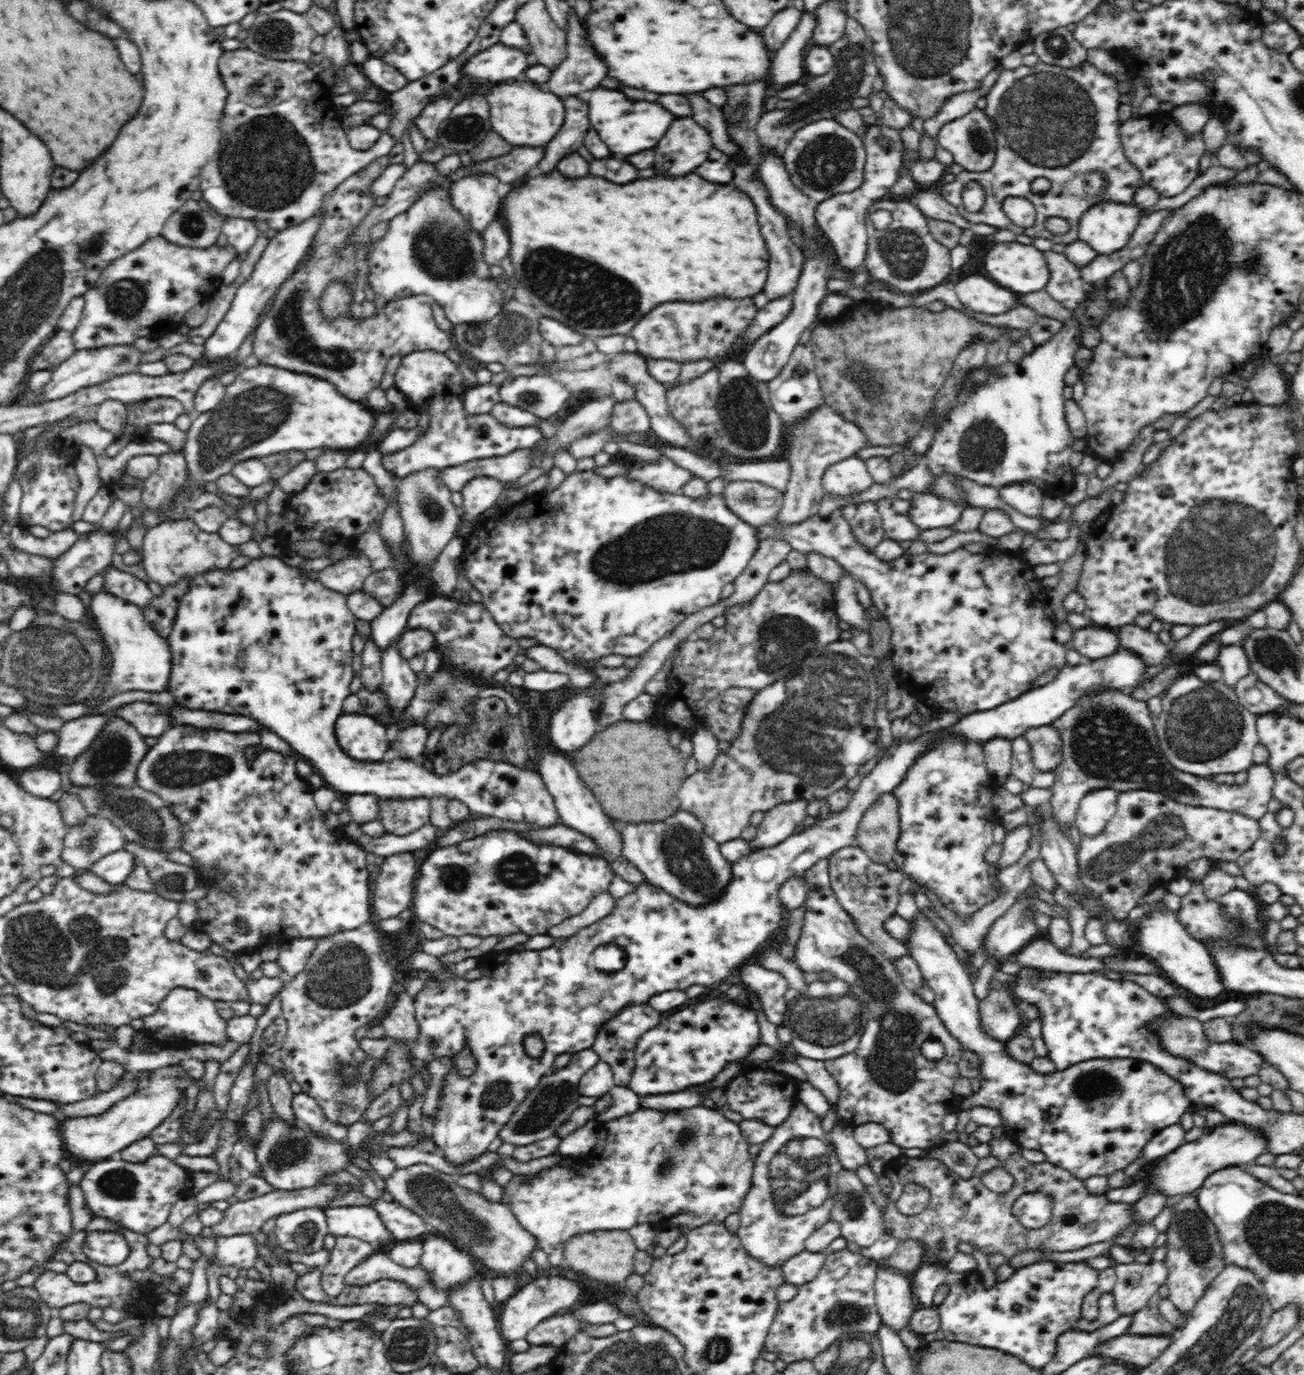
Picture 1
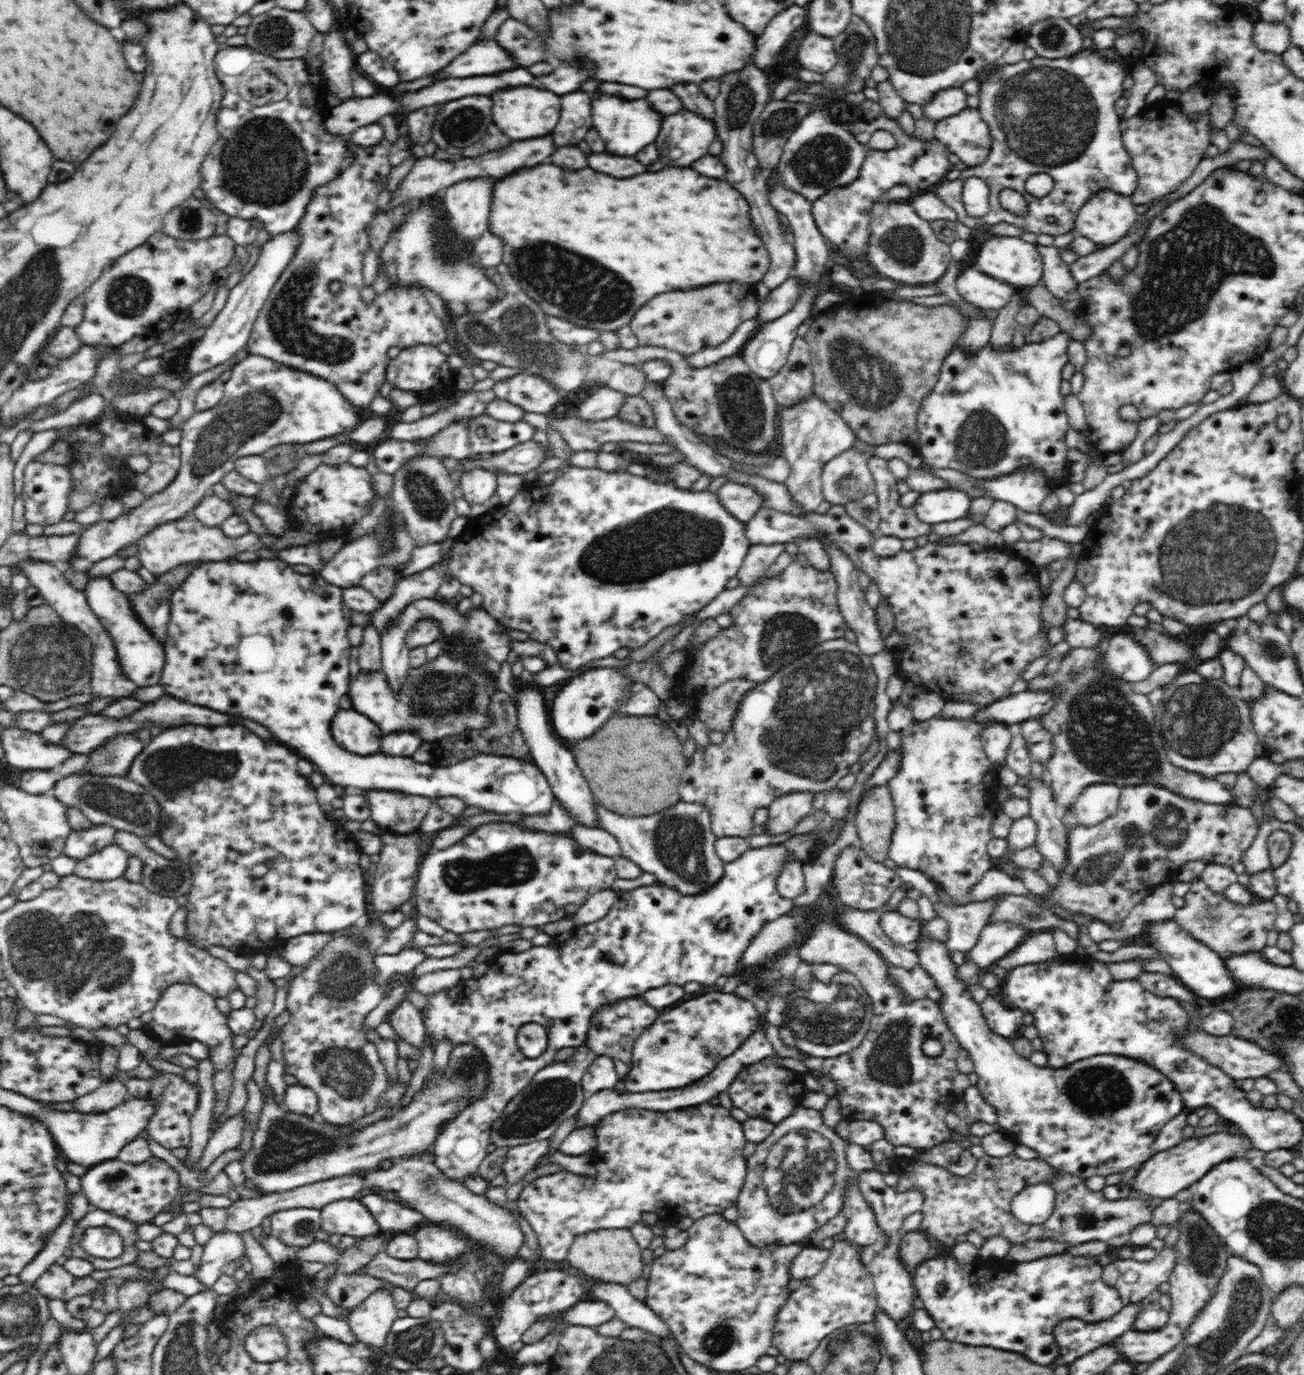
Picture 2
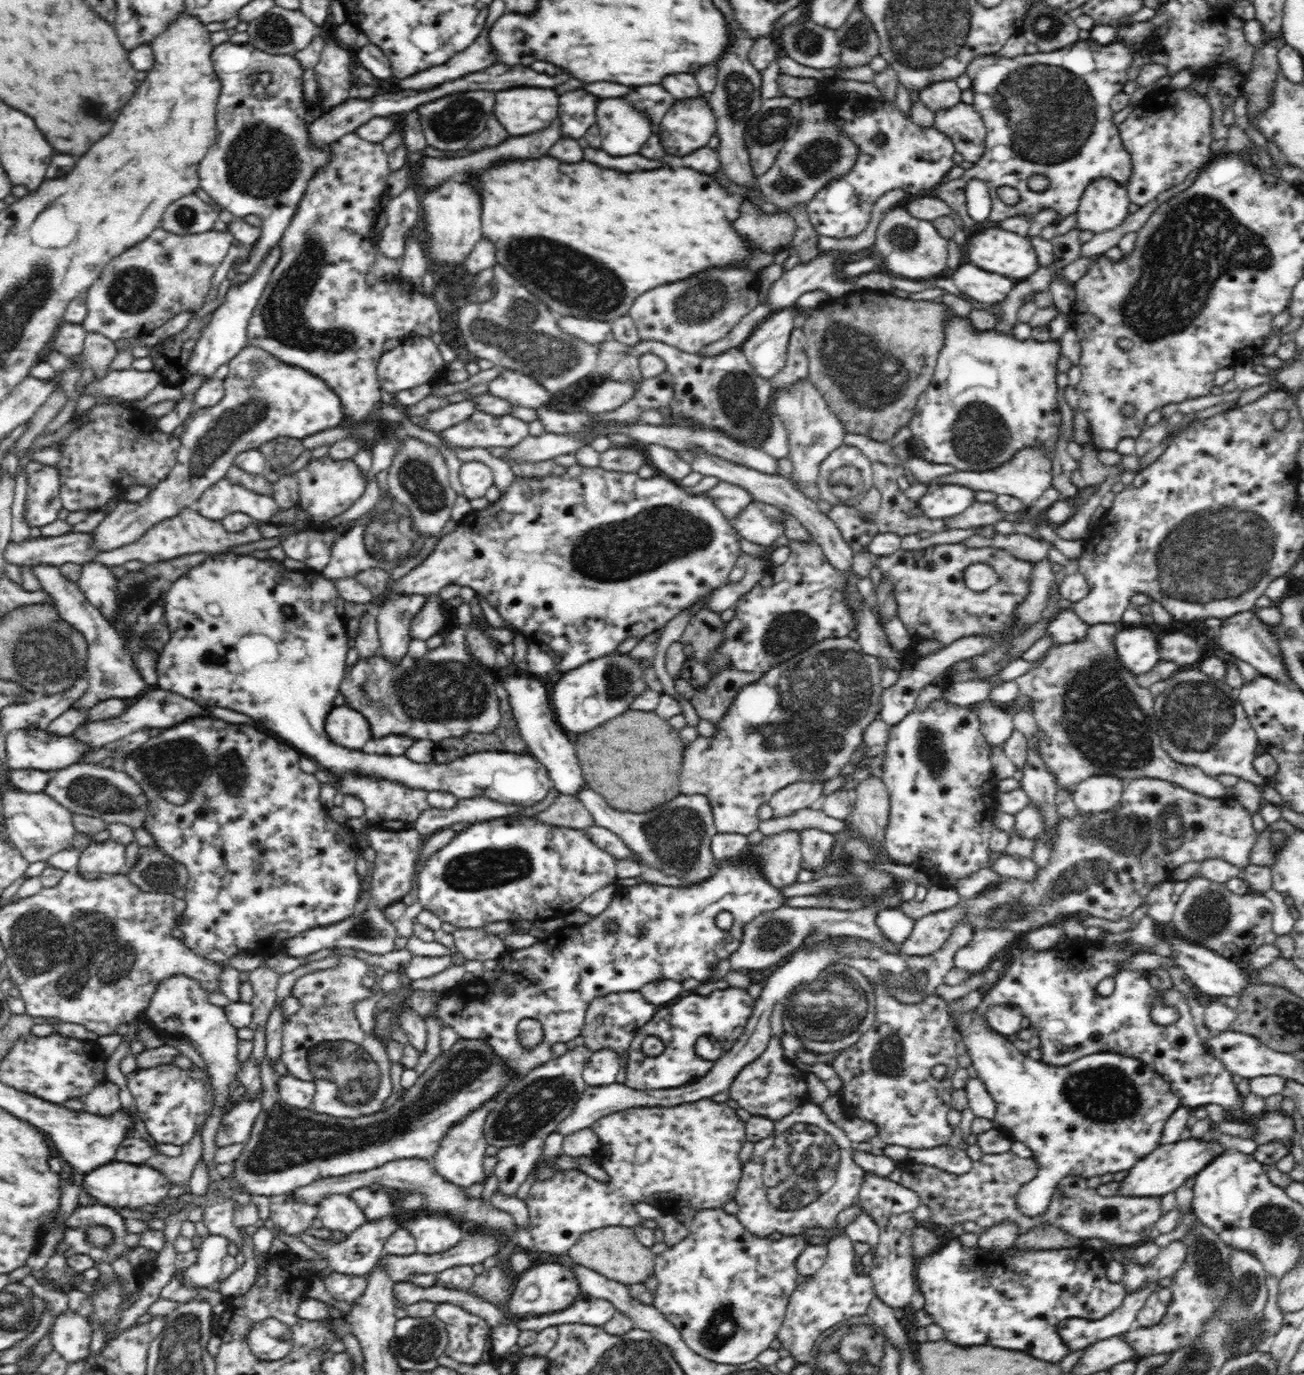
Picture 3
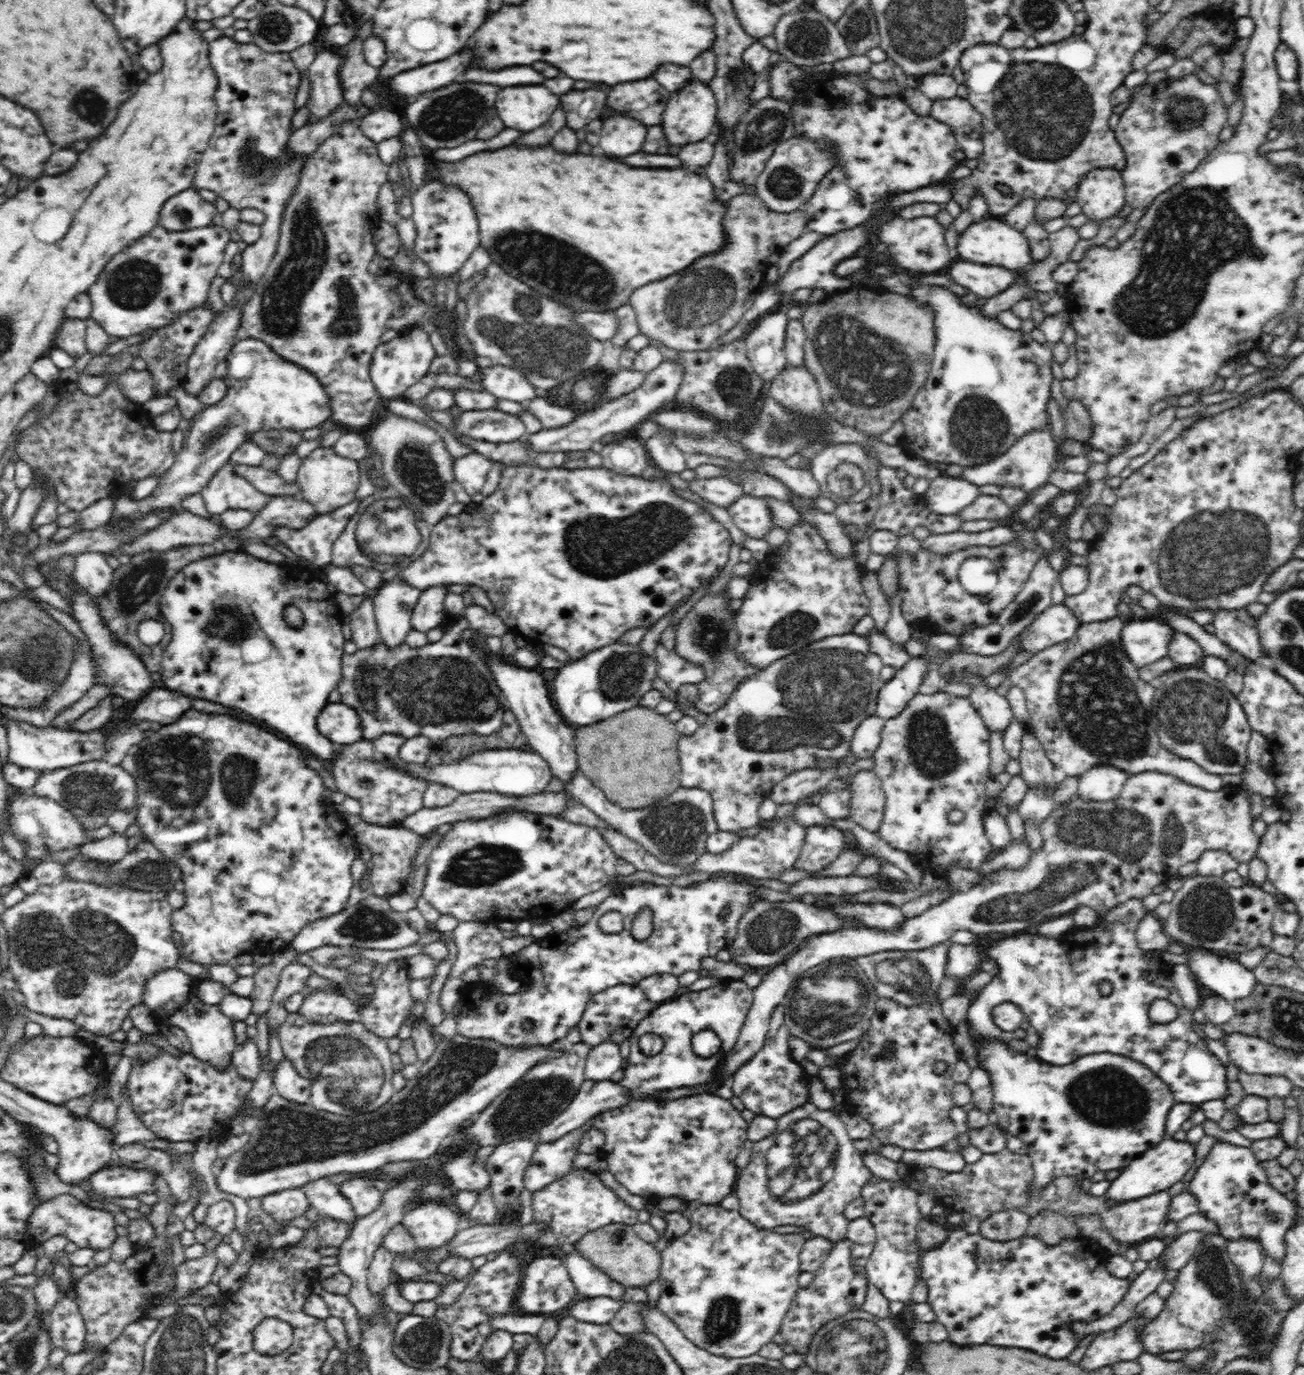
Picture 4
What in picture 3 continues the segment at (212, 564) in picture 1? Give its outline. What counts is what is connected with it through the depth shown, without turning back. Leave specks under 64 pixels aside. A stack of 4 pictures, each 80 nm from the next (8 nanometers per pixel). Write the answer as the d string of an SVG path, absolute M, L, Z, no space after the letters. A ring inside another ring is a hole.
M188 507L176 516L162 520L156 526L148 529L144 536L140 536L140 540L136 540L132 544L126 544L126 546L108 550L108 552L96 553L91 562L103 564L111 569L114 566L123 566L128 560L140 560L144 564L154 564L154 562L174 560L174 558L180 558L186 554L196 554L196 552L207 552L210 556L219 555L222 552L228 553L232 546L242 546L242 544L250 544L250 542L259 540L261 534L259 526L264 524L264 522L254 520L240 532L228 532L221 521L208 520Z

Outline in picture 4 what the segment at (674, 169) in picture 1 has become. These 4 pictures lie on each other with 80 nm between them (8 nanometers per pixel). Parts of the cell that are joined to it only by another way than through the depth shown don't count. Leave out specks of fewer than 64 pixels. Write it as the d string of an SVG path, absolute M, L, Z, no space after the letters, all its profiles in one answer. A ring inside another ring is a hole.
M690 80L682 90L671 92L662 115L662 128L668 144L680 146L704 141L706 136L715 131L717 124L717 104L714 93L708 84L699 80Z

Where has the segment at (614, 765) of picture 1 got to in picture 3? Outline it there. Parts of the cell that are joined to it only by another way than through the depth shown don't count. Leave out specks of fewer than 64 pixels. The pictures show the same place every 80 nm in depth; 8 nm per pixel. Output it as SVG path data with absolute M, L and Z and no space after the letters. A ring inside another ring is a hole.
M628 710L602 728L580 734L573 745L580 758L584 780L592 790L600 792L612 808L628 812L648 812L681 793L680 784L676 784L674 778L680 776L684 745L678 730L668 720L658 716L656 711ZM644 768L648 768L648 780L640 776Z

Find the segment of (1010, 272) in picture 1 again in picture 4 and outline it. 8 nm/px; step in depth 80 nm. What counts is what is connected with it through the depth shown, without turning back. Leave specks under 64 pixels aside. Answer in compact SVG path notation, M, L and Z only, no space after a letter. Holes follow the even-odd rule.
M988 216L980 221L973 221L967 229L959 235L957 251L959 259L972 261L976 264L987 264L988 266L1001 266L1013 270L1017 274L1028 268L1033 262L1028 246L1028 239L1008 225L1004 218Z

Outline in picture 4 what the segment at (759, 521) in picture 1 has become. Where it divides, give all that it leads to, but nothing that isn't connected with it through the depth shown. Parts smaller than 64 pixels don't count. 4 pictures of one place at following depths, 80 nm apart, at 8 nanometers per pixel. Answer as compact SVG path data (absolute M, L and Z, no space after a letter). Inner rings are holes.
M695 478L693 481L688 482L689 490L694 494L702 497L708 502L720 506L720 508L728 508L730 504L736 502L736 498L745 496L743 488L728 480L728 478L710 478L698 480Z

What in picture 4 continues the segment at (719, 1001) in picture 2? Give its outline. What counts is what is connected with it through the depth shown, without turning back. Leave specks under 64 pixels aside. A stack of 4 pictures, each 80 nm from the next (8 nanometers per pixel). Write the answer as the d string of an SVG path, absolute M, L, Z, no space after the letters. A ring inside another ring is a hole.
M722 980L719 985L703 991L681 991L676 997L659 1003L657 1007L640 1020L631 1034L631 1048L628 1066L623 1069L623 1079L618 1082L630 1090L635 1100L641 1100L655 1092L671 1091L684 1086L706 1085L706 1090L716 1090L718 1083L730 1085L732 1075L719 1076L717 1070L723 1058L732 1050L738 1040L749 1008L753 1003L753 990L743 980ZM711 1030L720 1037L720 1052L702 1058L691 1047L691 1040L697 1032ZM648 1032L658 1034L664 1040L663 1049L656 1055L644 1055L638 1048L638 1039Z

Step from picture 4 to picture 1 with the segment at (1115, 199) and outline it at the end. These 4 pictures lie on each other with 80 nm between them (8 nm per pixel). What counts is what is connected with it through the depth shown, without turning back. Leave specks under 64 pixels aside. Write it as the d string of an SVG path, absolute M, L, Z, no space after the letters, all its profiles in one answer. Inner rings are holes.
M1098 199L1092 204L1078 222L1078 238L1091 246L1097 254L1114 254L1116 250L1122 250L1124 244L1128 244L1132 232L1136 230L1142 215L1141 209L1134 204L1118 204L1117 202L1103 202Z

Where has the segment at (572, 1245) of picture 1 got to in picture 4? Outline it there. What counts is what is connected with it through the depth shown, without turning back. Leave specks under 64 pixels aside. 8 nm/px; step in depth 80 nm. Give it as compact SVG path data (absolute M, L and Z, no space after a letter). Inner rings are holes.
M608 1224L588 1232L575 1242L575 1250L587 1258L596 1268L625 1287L646 1287L659 1278L661 1252L653 1244L644 1242L632 1225Z

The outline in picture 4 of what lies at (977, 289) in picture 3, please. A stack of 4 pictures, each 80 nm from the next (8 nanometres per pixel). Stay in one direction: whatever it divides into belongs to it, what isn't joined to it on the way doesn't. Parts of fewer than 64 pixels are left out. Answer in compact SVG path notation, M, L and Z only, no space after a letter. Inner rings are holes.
M961 259L954 262L956 264L950 268L950 276L953 281L968 288L979 298L994 298L996 294L1004 292L1017 278L1016 272L1001 266L976 264Z

